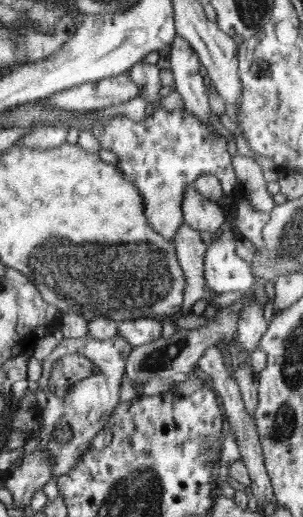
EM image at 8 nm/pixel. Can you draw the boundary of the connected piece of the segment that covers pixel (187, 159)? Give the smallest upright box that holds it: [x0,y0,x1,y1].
[92,106,238,243]

